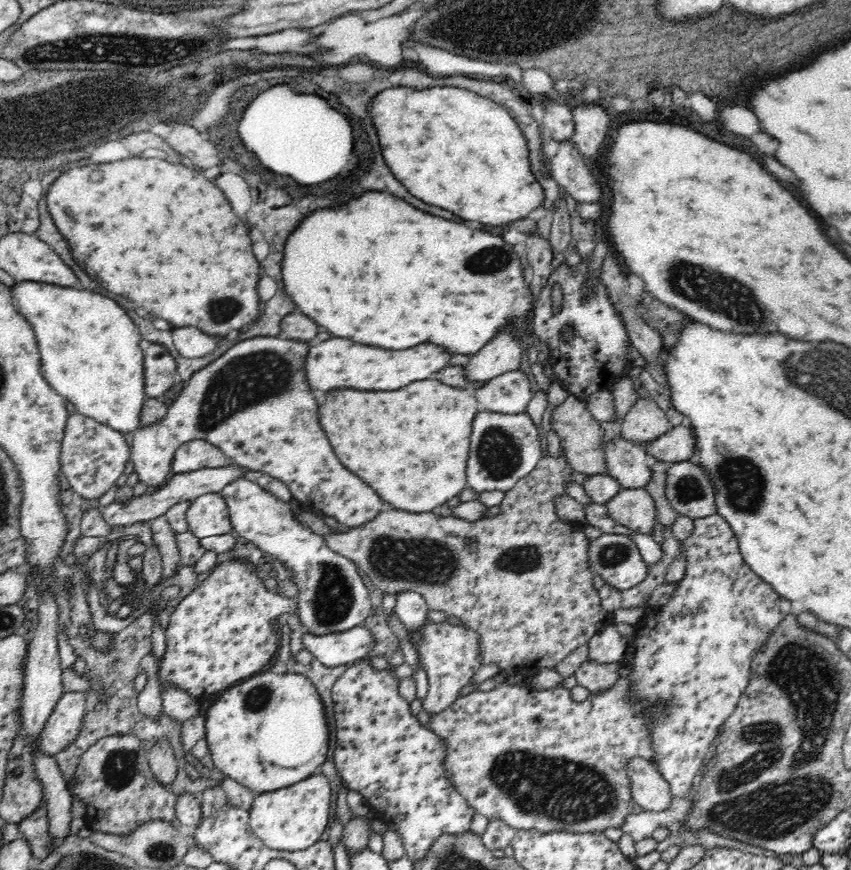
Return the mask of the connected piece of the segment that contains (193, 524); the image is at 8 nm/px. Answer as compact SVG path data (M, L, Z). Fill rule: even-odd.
M209 493L196 498L186 510L188 532L199 540L205 537L232 534L226 502L218 493Z

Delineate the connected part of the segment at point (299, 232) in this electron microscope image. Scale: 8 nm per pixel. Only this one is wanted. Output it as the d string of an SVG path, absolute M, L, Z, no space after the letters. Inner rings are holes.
M364 192L358 198L352 198L348 204L338 206L338 208L324 208L324 210L316 210L314 218L310 216L306 220L306 224L302 226L302 220L298 226L293 226L288 234L284 244L284 256L282 256L282 282L284 290L288 292L288 296L294 300L294 304L308 316L312 318L316 324L324 326L328 332L332 332L334 336L340 338L350 338L354 342L366 342L370 346L380 346L386 350L404 350L408 346L416 346L422 342L434 342L438 346L444 346L446 350L454 352L454 354L476 354L488 340L492 340L496 336L498 330L502 330L508 322L517 324L517 333L524 336L524 322L530 311L534 311L534 302L530 289L528 289L528 281L522 275L522 256L519 250L506 243L498 235L494 235L490 229L470 230L458 222L450 222L432 214L426 214L414 206L408 206L406 202L402 202L400 198L386 194L386 192Z

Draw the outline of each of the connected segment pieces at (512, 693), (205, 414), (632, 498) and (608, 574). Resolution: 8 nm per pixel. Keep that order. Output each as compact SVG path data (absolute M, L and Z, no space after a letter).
M620 677L618 682L608 690L600 691L595 695L590 695L580 703L574 703L570 699L570 691L563 687L540 690L534 688L522 688L522 686L508 685L501 683L490 691L474 690L465 696L458 697L448 708L442 712L430 713L426 727L432 733L442 738L446 744L446 756L444 756L444 775L452 781L454 789L462 794L469 807L489 819L497 818L514 829L530 830L535 828L540 832L550 832L550 830L564 830L568 832L594 832L594 830L604 831L606 828L618 828L624 824L624 818L630 813L630 779L624 769L624 764L632 756L641 756L646 760L652 761L651 738L648 736L648 729L644 725L644 719L640 717L640 703L630 701L628 693L628 679Z
M280 336L254 337L233 344L204 368L190 376L184 388L168 408L166 416L150 426L141 426L133 433L130 456L134 471L148 487L162 487L168 482L174 452L185 442L204 439L233 458L235 464L249 470L258 470L282 481L292 494L292 503L298 510L308 513L323 512L349 529L364 526L382 512L380 496L362 482L356 474L348 472L336 458L324 430L318 424L318 404L308 386L304 368L290 368L298 360L304 364L308 346L283 339Z
M623 488L604 505L606 515L614 523L634 533L650 535L656 515L654 500L644 488Z
M602 534L598 539L588 542L588 569L594 576L599 576L605 584L621 590L628 590L646 578L647 564L642 561L636 544L627 536L620 534Z

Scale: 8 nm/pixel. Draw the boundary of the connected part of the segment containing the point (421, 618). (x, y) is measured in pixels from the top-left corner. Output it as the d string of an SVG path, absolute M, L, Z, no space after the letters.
M412 590L394 592L396 596L395 614L406 628L416 628L428 622L429 607L422 596Z

